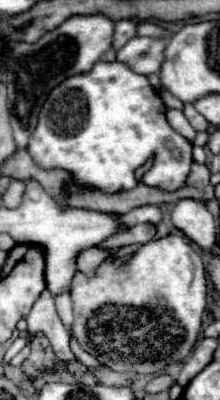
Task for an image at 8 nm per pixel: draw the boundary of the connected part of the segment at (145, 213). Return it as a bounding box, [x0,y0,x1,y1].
[121,206,161,228]

